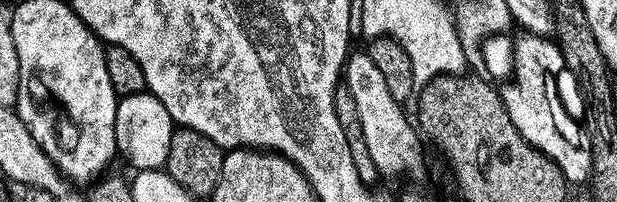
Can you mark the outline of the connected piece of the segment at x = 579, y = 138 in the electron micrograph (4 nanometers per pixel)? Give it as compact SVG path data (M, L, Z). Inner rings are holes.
M522 35L514 45L512 58L512 78L506 86L501 86L502 102L512 119L512 127L524 135L532 147L536 147L562 172L567 183L589 182L592 171L592 151L585 128L574 122L574 117L562 106L558 94L558 72L565 70L564 55L553 40Z

